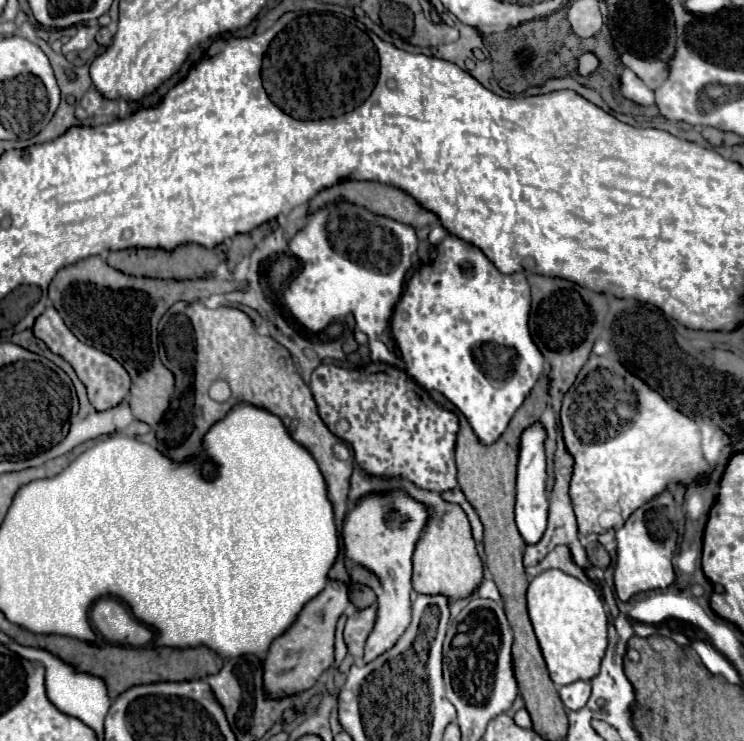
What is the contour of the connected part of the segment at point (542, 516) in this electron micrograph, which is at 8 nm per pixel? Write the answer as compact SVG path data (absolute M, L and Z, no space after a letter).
M540 421L528 425L520 435L520 453L518 453L518 487L516 487L515 523L526 543L536 543L544 535L546 517L548 517L548 495L546 495L546 439L548 431Z

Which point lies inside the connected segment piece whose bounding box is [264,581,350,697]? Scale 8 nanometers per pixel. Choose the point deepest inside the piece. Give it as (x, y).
(296, 660)

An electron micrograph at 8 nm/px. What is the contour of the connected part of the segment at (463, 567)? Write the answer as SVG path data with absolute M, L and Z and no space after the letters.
M400 477L400 485L412 499L426 503L428 507L434 509L434 517L428 521L412 559L414 591L422 595L444 595L450 605L470 597L476 591L476 587L482 585L484 581L484 561L480 559L476 551L476 541L472 537L472 529L470 529L466 513L460 509L460 505L446 503L440 499L438 493L420 489L404 477Z

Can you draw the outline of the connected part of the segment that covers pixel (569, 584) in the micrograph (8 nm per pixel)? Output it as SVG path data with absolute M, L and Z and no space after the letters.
M546 569L530 581L526 598L530 621L554 685L562 687L578 679L590 681L598 675L608 645L608 615L596 589L560 569Z

